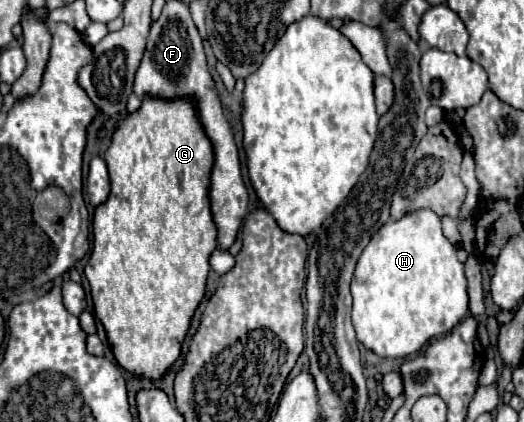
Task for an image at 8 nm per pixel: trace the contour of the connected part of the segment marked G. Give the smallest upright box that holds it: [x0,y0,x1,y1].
[85,97,217,381]

